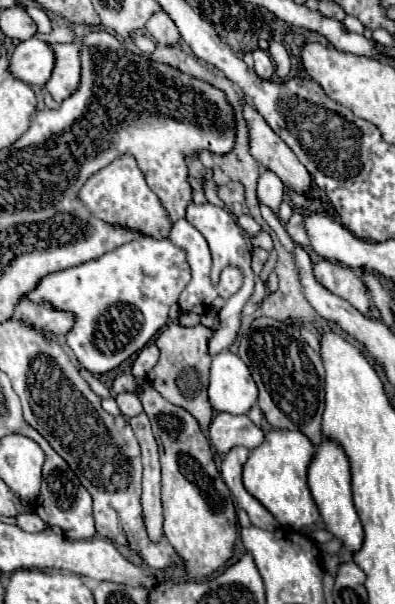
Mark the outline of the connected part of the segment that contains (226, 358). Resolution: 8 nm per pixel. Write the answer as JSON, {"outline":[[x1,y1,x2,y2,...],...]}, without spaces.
{"outline":[[223,350,213,358,209,400,215,412,229,414,247,414,257,402,257,384,237,354]]}

